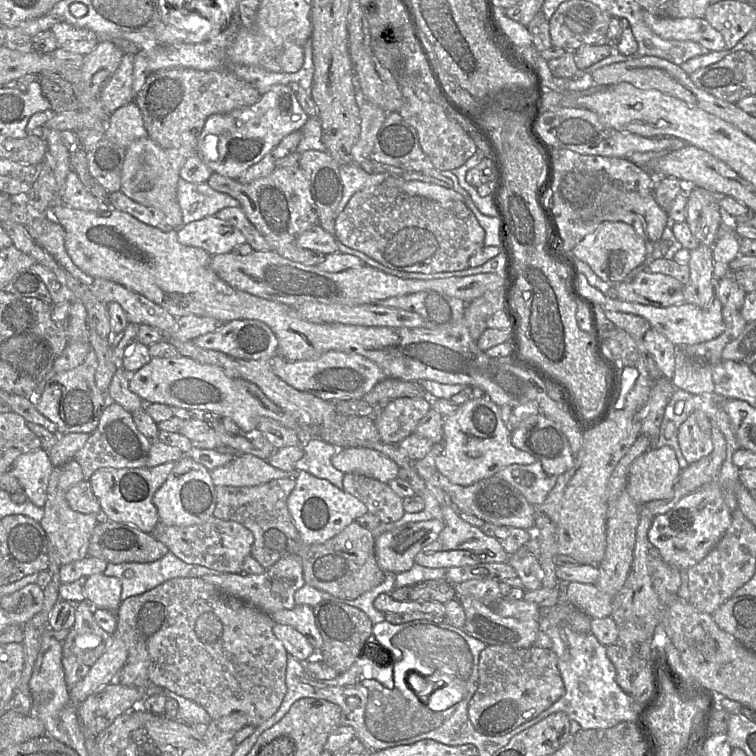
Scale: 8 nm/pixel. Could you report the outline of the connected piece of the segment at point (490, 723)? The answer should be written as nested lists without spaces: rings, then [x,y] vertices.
[[[533,645],[517,649],[487,646],[478,663],[479,683],[468,705],[468,717],[474,728],[487,736],[505,735],[537,717],[565,694],[557,656],[552,649]]]

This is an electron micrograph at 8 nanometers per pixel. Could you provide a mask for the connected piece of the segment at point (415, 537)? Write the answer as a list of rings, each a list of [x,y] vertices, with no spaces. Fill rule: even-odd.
[[[431,519],[402,525],[375,538],[375,556],[384,573],[401,573],[415,564],[415,556],[432,543],[444,528],[444,522]]]

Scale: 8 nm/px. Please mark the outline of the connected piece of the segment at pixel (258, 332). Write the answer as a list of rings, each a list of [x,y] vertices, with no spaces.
[[[231,320],[192,340],[203,349],[217,350],[242,360],[270,359],[278,350],[275,333],[263,322]]]

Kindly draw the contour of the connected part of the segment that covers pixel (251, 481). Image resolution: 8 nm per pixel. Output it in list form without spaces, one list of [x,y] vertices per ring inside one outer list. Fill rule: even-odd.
[[[236,454],[227,464],[211,470],[210,476],[215,486],[251,487],[294,477],[294,473],[277,469],[251,454]]]

